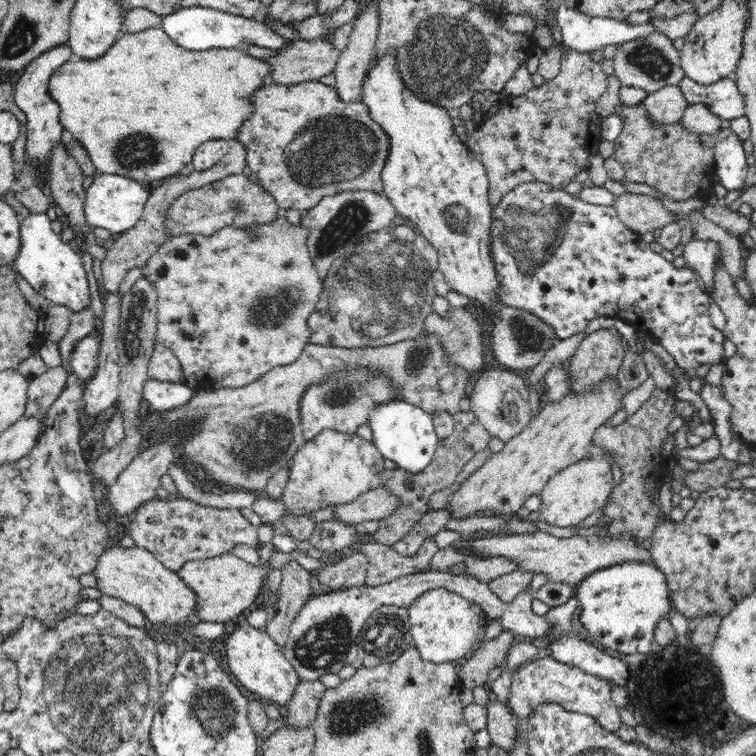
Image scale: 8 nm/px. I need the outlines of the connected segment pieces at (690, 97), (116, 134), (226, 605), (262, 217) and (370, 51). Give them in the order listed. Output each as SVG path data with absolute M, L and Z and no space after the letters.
M684 77L679 84L686 104L704 104L720 120L734 120L745 116L745 100L740 95L736 83L727 77L711 84L700 85L688 77Z
M162 27L147 28L142 32L134 34L123 32L110 47L110 50L104 52L98 59L73 57L64 62L64 65L54 70L54 74L48 78L48 95L60 107L60 125L62 125L64 130L72 134L74 142L86 148L86 153L88 153L88 157L90 157L92 164L97 168L98 173L124 175L147 184L152 182L152 180L163 180L166 177L178 174L184 165L192 160L195 150L201 144L218 139L233 141L244 120L252 114L252 103L248 101L248 96L254 90L269 84L268 74L270 74L270 69L271 67L265 64L263 60L258 60L258 58L248 55L243 47L217 48L203 51L186 50L170 40L170 37L164 33Z
M224 553L220 556L191 560L184 562L176 575L196 593L196 608L192 618L197 622L233 623L240 619L246 608L256 600L262 588L262 580L267 576L265 564L253 566L236 557L233 553Z
M236 173L218 179L210 184L185 192L179 196L168 209L167 236L178 234L216 234L225 226L248 226L264 224L276 220L281 210L276 205L274 197L264 187L251 182L243 173Z
M372 2L370 6L362 6L359 15L353 20L353 29L349 36L349 42L340 52L336 67L333 70L335 76L336 95L344 103L359 103L361 101L362 82L368 72L371 62L374 60L376 40L378 38L378 5Z

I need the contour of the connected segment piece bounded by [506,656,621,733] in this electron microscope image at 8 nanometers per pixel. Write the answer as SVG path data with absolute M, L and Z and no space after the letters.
M552 657L532 659L514 670L511 678L508 710L521 725L530 718L542 705L556 703L571 713L582 713L595 718L604 729L616 733L621 722L618 708L612 701L610 681L588 674L576 667L562 664Z

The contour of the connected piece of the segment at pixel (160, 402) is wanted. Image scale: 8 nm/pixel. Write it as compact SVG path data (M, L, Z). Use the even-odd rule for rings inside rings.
M150 377L146 378L146 382L142 386L142 393L145 408L156 412L183 406L195 394L182 382L162 382Z

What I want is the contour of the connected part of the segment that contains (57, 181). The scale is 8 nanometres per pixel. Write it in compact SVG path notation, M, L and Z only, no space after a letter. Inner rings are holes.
M58 143L55 149L52 151L50 160L51 170L49 176L49 186L48 191L51 192L55 204L58 204L66 216L66 222L72 228L74 233L73 245L74 250L84 257L85 262L89 258L87 256L87 236L90 234L92 226L86 220L84 203L86 198L86 191L82 187L82 180L84 180L84 175L82 175L82 169L78 166L76 159L72 155L66 153L66 147L62 143Z

